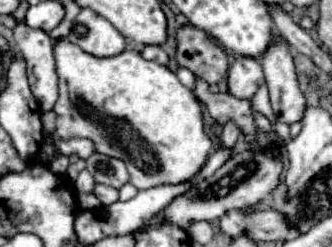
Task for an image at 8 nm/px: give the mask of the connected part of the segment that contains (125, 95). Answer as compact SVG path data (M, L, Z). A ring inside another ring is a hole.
M62 39L54 45L56 71L58 71L58 89L60 97L54 105L58 115L56 137L68 141L72 137L90 139L98 153L122 159L128 165L130 183L136 189L150 189L158 185L180 185L192 181L198 171L204 167L212 151L212 139L204 131L202 105L194 93L180 83L174 71L166 65L146 61L136 49L126 49L114 57L94 57L84 53L78 45L72 45L68 39Z

